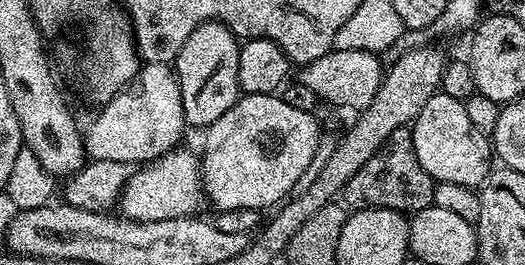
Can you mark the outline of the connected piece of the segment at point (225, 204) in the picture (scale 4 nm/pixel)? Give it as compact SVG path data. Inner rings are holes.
M244 93L239 96L235 105L231 106L230 110L227 110L222 117L217 118L212 126L204 131L203 138L203 150L201 149L201 173L202 183L205 190L206 199L208 203L212 203L218 211L227 211L235 209L255 209L258 212L264 211L264 208L272 209L277 205L280 205L297 187L297 182L302 178L303 174L308 170L312 164L315 154L319 148L319 142L321 140L321 130L319 128L319 122L317 116L312 112L298 110L293 106L290 106L285 101L284 97L274 93L263 94L249 94Z

